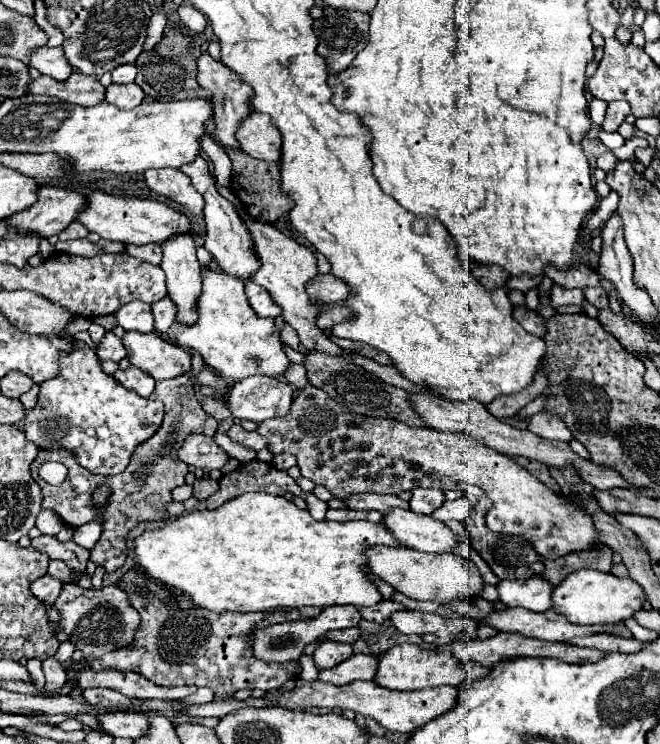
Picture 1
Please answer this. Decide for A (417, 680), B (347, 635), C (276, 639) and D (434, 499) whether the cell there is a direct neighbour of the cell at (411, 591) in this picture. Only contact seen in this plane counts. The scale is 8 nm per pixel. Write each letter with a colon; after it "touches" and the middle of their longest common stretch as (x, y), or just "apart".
A: apart
B: apart
C: apart
D: apart

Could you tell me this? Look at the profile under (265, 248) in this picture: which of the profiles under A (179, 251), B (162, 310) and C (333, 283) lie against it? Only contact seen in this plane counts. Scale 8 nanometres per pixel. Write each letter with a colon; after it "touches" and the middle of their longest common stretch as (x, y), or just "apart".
A: apart
B: apart
C: touches (308, 295)

